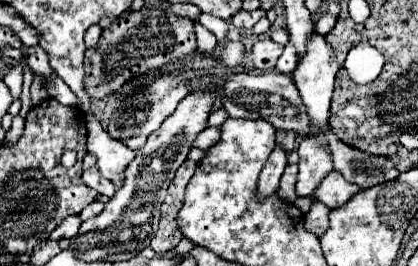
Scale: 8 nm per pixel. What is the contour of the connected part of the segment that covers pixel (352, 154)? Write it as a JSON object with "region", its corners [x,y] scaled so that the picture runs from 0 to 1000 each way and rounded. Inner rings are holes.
{"region":[[[785,492],[780,530],[799,590],[799,635],[813,643],[837,688],[861,695],[861,711],[895,703],[919,680],[938,680],[952,643],[923,590],[880,583],[823,545],[794,492]]]}

